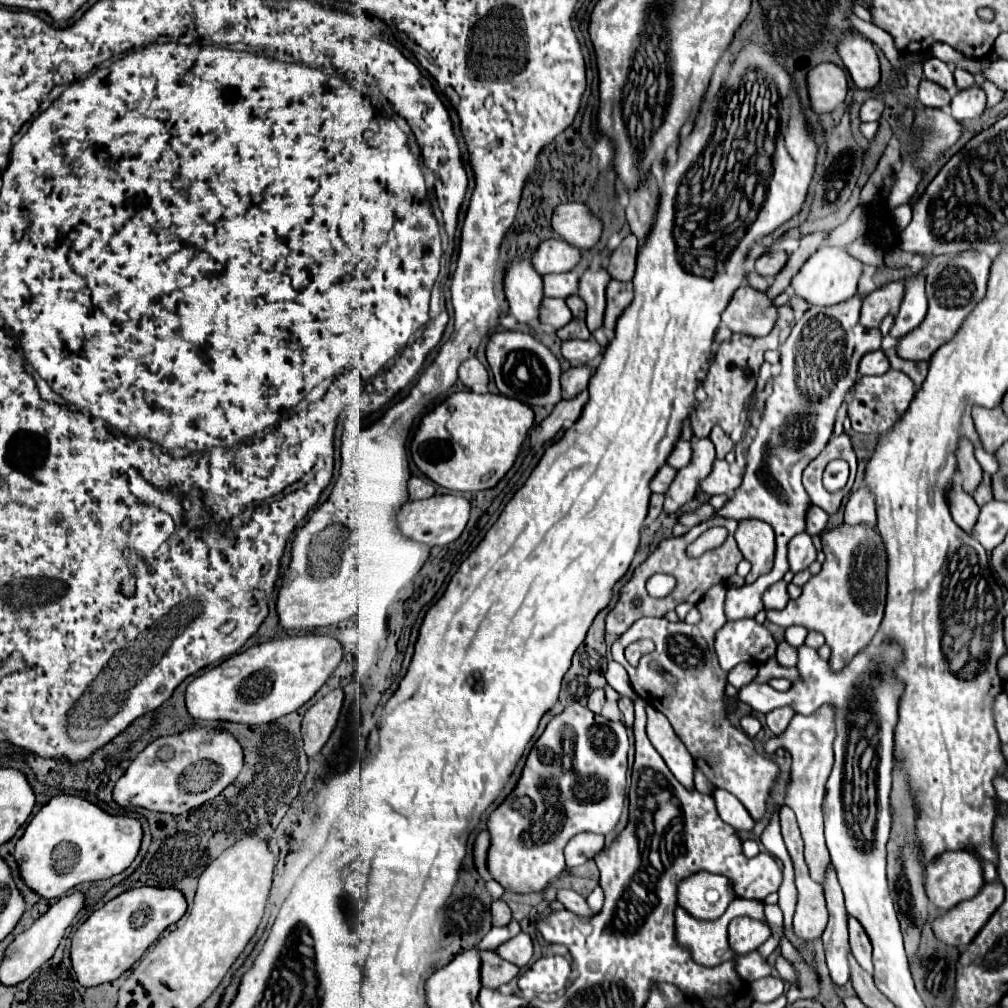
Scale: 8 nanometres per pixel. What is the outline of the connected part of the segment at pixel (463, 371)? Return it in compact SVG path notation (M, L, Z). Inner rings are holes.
M469 358L459 366L459 380L465 386L473 386L473 384L487 384L489 382L489 374L485 370L485 366L477 360L477 358Z

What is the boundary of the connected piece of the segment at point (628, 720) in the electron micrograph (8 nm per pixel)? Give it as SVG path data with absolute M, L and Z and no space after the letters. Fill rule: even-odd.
M623 696L623 698L619 700L619 710L621 710L623 716L625 716L625 726L631 728L631 726L633 726L633 702L627 700L627 696Z

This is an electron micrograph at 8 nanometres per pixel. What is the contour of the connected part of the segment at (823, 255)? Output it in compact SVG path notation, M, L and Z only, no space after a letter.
M823 246L807 258L807 262L801 266L797 276L791 280L791 288L795 290L797 296L807 300L809 304L833 306L851 298L857 292L857 282L861 272L863 272L863 264L851 258L843 248Z

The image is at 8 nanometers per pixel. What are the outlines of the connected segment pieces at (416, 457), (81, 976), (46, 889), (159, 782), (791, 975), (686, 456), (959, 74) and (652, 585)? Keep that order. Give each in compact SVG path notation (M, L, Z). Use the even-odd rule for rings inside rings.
M455 392L425 414L409 444L415 466L435 484L455 492L493 488L513 466L527 432L533 426L533 410L503 394Z
M133 888L95 910L71 938L71 966L81 986L93 988L117 980L129 970L165 928L181 920L187 902L177 888Z
M61 794L33 816L25 834L17 840L13 858L27 888L43 900L57 900L83 882L121 874L135 860L141 836L143 830L135 818L111 816L83 798Z
M187 730L151 742L127 768L113 788L113 802L121 808L145 808L151 812L183 814L219 796L241 772L243 748L229 732Z
M779 958L777 960L777 964L775 964L775 968L777 968L777 972L779 972L779 976L783 978L783 980L787 980L787 982L795 982L795 970L791 968L791 964L785 960L785 958Z
M677 440L675 448L671 450L671 456L667 458L667 464L679 470L679 468L687 466L689 460L691 460L691 444L685 440Z
M959 68L959 70L955 70L955 84L959 90L965 90L965 88L973 86L975 80L973 80L971 72L963 72L963 68Z
M653 574L647 580L646 589L650 596L663 598L675 588L675 578L669 574Z

